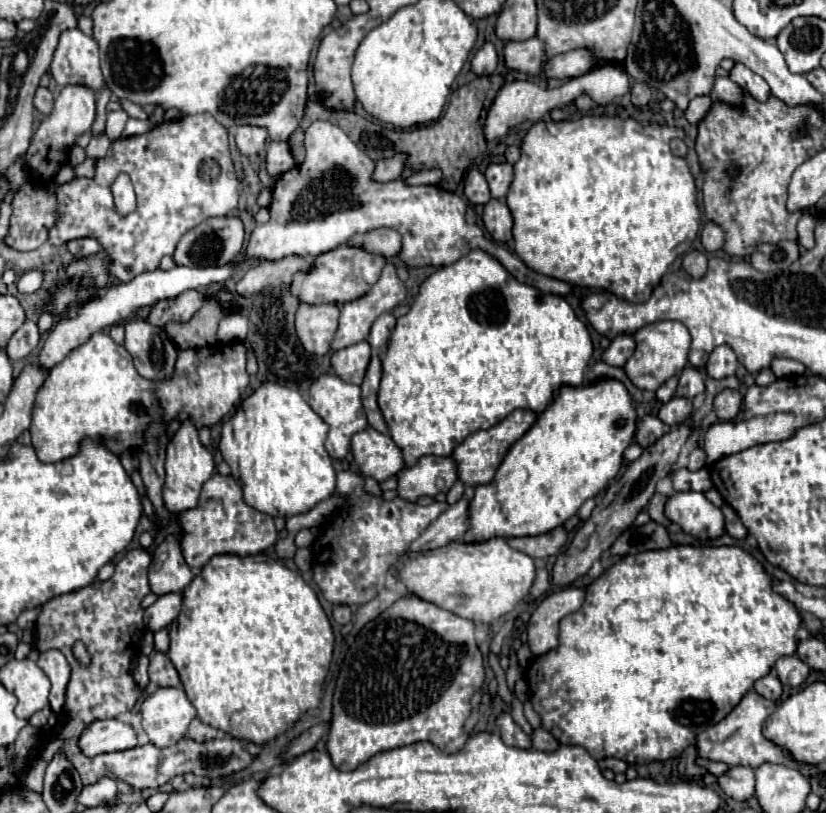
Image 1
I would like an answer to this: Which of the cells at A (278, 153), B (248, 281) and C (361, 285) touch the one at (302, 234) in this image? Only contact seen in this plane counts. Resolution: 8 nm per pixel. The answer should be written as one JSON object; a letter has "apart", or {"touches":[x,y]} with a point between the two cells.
{"A":{"touches":[286,171]},"B":{"touches":[287,256]},"C":{"touches":[330,249]}}

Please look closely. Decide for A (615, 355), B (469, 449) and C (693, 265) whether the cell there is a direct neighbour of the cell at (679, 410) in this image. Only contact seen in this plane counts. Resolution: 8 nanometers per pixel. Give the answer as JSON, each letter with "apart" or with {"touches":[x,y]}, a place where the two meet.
{"A":"apart","B":"apart","C":"apart"}

